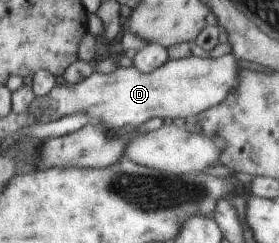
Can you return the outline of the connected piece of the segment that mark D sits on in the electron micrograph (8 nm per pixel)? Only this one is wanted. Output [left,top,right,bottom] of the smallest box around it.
[26,52,239,130]

